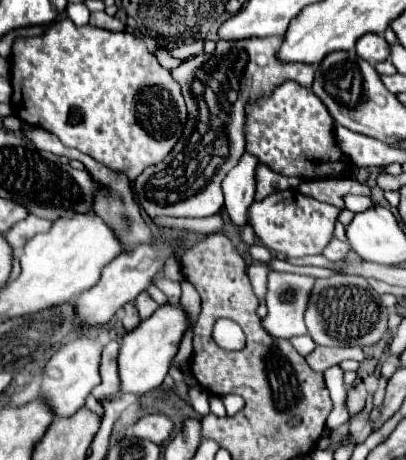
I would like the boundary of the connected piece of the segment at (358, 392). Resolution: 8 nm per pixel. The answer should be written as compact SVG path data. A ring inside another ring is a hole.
M357 382L355 386L347 388L347 400L345 400L345 406L347 406L347 410L349 410L351 416L363 410L365 400L367 400L367 388L365 388L363 382Z

